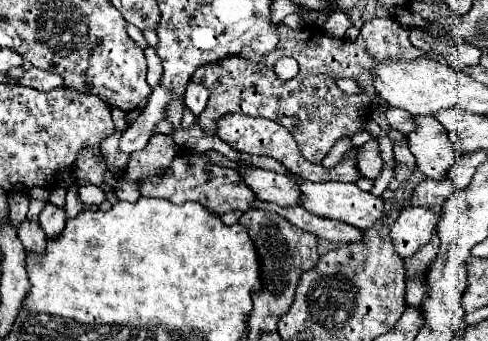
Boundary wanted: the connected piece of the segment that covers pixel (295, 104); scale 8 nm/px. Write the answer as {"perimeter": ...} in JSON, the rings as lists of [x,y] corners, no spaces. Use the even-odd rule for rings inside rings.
{"perimeter":[[[375,17],[365,21],[355,41],[327,37],[319,27],[313,25],[305,25],[295,31],[281,23],[279,45],[267,57],[267,61],[253,65],[243,57],[227,57],[217,63],[197,67],[193,81],[205,85],[209,91],[209,103],[197,117],[197,123],[207,135],[215,135],[215,121],[225,113],[245,113],[251,117],[273,119],[289,129],[307,161],[321,163],[337,139],[343,135],[351,137],[361,131],[363,111],[367,115],[377,93],[373,87],[373,75],[369,75],[371,69],[383,59],[413,61],[421,55],[423,53],[409,43],[409,31],[391,17]],[[285,55],[299,63],[299,73],[291,81],[281,81],[273,71],[275,61]],[[341,77],[357,81],[361,93],[343,93],[335,83]]]}

